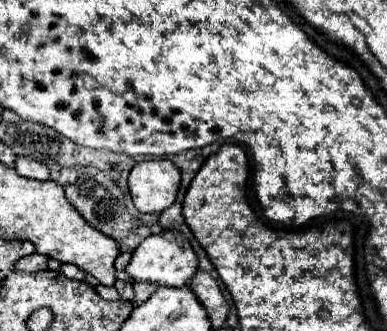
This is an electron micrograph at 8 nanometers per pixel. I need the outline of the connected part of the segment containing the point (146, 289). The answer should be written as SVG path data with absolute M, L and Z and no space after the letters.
M134 283L134 305L142 305L156 289L154 283Z

